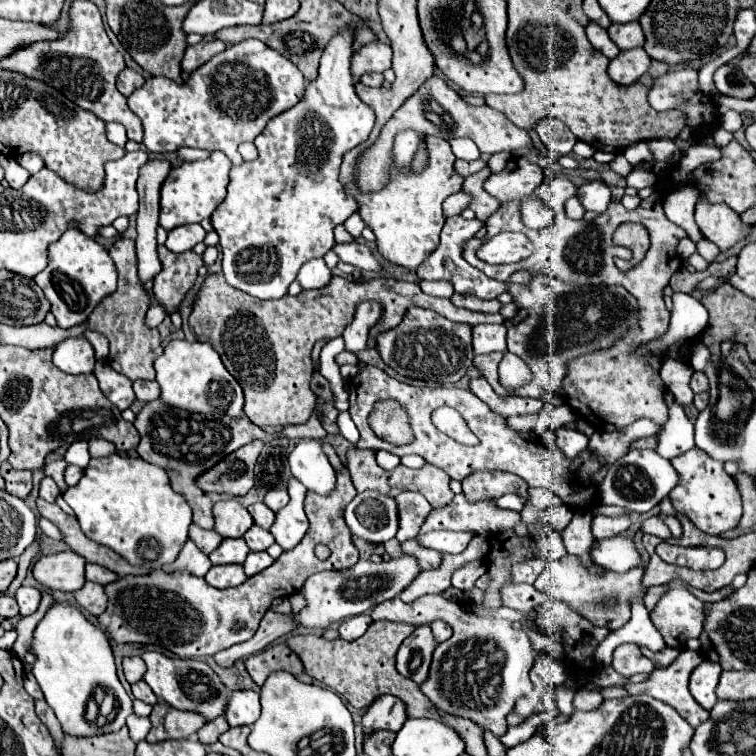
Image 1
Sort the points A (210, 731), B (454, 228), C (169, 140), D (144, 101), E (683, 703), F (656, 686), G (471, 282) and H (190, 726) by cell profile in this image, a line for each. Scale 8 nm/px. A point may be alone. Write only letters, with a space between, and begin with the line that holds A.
A
B G
C D
E F
H

